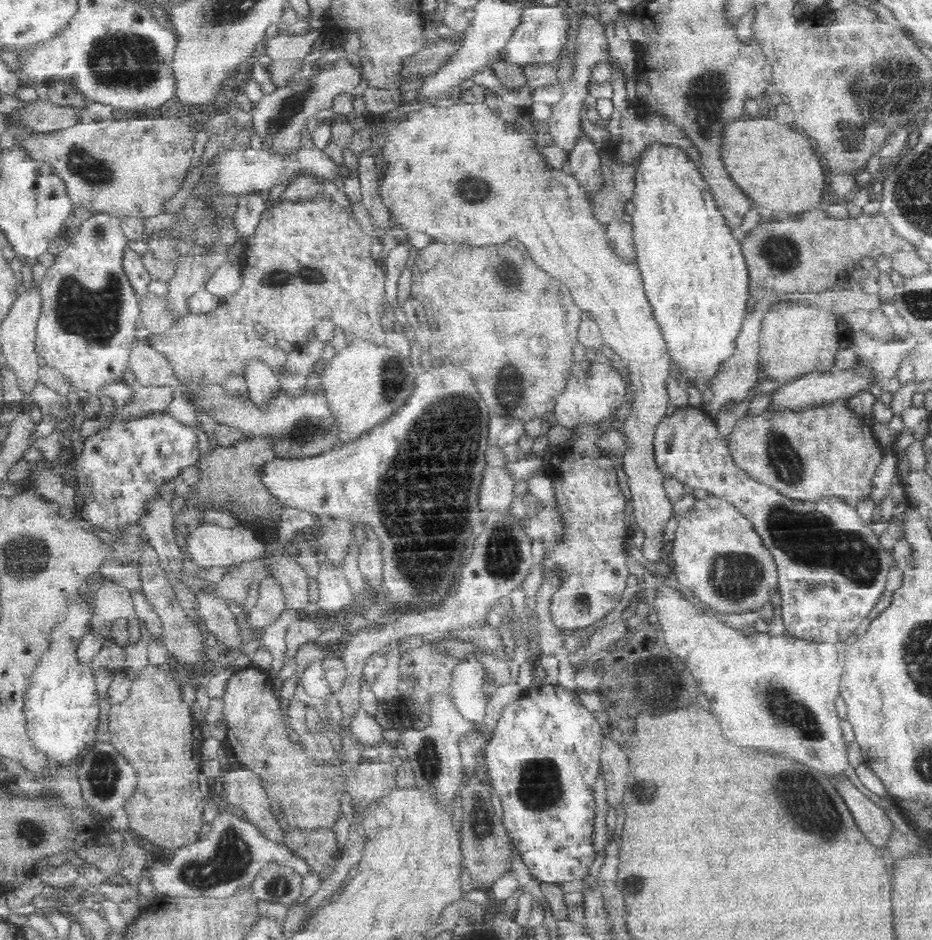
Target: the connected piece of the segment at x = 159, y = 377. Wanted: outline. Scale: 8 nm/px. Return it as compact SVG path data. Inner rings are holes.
M135 339L127 356L127 368L137 378L139 386L177 386L178 379L168 368L168 361L147 341Z

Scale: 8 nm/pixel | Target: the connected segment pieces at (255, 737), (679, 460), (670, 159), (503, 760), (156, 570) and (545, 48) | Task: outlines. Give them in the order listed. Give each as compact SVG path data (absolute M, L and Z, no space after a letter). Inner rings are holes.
M246 666L240 671L233 672L226 681L223 707L223 720L226 727L225 743L232 748L234 755L238 761L242 763L243 768L250 771L256 771L262 775L263 785L268 791L268 797L272 801L272 813L278 816L278 812L284 814L287 823L291 827L302 828L316 828L316 827L332 827L336 820L341 815L341 797L342 794L348 794L351 797L354 810L362 812L362 819L366 808L370 803L384 798L389 792L396 790L396 770L397 767L390 763L384 762L369 762L365 761L356 766L356 770L348 772L342 766L342 770L338 770L340 766L332 764L330 768L322 768L318 766L312 758L306 756L304 746L294 744L290 739L288 730L290 729L289 722L287 722L287 715L282 715L282 708L280 707L280 700L275 695L274 678L264 671L262 668L256 666Z
M686 404L660 422L655 437L656 463L665 476L678 478L688 489L704 489L710 495L727 500L752 521L778 567L781 615L786 632L802 639L848 643L887 586L887 576L893 562L890 552L882 547L873 529L864 525L856 508L846 504L844 499L826 496L817 501L803 501L784 496L776 489L753 480L738 468L727 444L727 439L720 437L715 422L708 414Z
M652 144L637 160L640 160L640 166L630 200L634 206L631 223L643 287L666 343L672 376L687 388L700 384L711 388L712 380L722 372L724 362L736 354L736 340L748 314L750 273L742 247L736 240L740 236L728 228L708 186L680 147Z
M546 684L533 686L524 690L518 700L503 708L501 717L491 733L488 744L486 744L486 766L488 766L488 774L492 778L492 786L494 786L499 798L502 798L503 825L506 827L509 837L512 839L514 848L518 850L524 864L528 867L531 876L540 882L559 885L562 882L570 882L575 879L582 880L582 878L589 874L590 866L596 857L592 848L592 831L595 817L595 802L592 792L597 781L599 770L601 769L599 756L601 755L603 740L604 737L602 736L600 725L594 719L593 712L585 707L582 699L574 697L562 685L552 686L551 684Z
M150 543L143 544L142 546L143 553L138 565L140 568L140 577L142 577L142 591L151 604L153 611L162 621L162 643L165 645L165 649L169 652L170 656L176 660L186 662L186 664L196 664L196 662L205 659L202 632L194 624L192 617L186 613L186 609L182 607L182 601L178 599L176 591L173 590L165 570L161 568L160 559L158 559L158 553L154 547Z
M539 3L538 6L525 8L522 24L518 25L510 40L499 52L499 60L520 66L524 64L552 63L554 60L558 60L564 46L566 46L566 42L568 42L570 24L571 19L568 17L567 12L559 5L545 6Z

